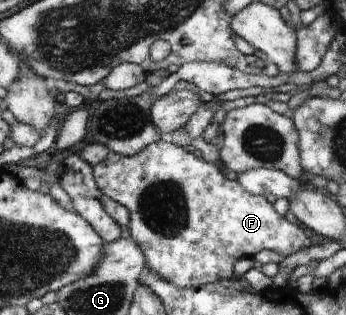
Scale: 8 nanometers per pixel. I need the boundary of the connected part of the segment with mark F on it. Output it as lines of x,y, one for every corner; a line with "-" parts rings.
165,139
151,144
137,156
113,151
105,162
94,166
94,172
106,196
121,202
131,211
131,236
145,252
148,269
161,274
179,288
201,288
230,278
237,260
254,257
263,250
277,252
282,259
311,246
305,230
279,216
266,196
251,194
239,181
227,180
215,164
195,157
192,149

